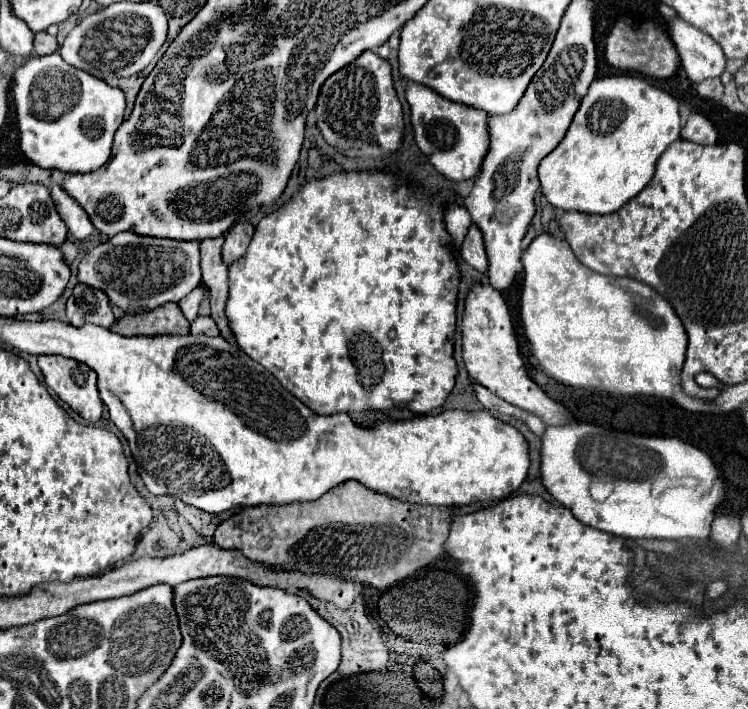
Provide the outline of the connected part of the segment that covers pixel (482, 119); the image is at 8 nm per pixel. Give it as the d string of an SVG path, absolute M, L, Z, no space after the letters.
M416 82L408 84L406 100L412 112L412 128L416 144L428 156L430 164L444 178L454 182L476 178L482 158L488 150L488 130L486 130L488 114L478 108L468 108L464 104L444 100L440 94Z

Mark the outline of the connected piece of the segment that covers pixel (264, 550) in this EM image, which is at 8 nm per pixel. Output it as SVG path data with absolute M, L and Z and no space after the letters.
M346 480L326 492L316 502L300 502L286 506L254 506L254 516L242 520L242 514L234 514L224 520L214 534L214 544L226 550L240 550L248 560L264 564L268 568L296 570L304 574L338 576L352 582L376 586L380 590L394 586L396 582L412 576L418 568L434 564L442 556L442 544L448 538L452 514L448 508L418 506L400 502L392 496L384 496L364 488L356 480Z

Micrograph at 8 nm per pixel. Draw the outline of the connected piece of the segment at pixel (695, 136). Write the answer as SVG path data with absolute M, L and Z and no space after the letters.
M694 114L682 128L682 138L692 140L696 144L714 144L716 136L716 128L700 114Z

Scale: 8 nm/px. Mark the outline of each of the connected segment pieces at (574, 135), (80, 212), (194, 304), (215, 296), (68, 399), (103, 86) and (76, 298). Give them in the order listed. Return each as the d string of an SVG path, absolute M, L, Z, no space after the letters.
M634 76L596 78L564 140L538 166L542 194L562 210L616 212L652 180L658 158L680 138L681 128L678 102L664 90Z
M52 184L50 192L52 192L52 200L56 204L58 214L64 216L64 222L68 224L70 234L78 236L78 238L90 238L94 232L94 226L92 226L88 214L84 212L84 208L76 200L72 200L58 184Z
M196 288L196 290L192 290L182 302L178 302L188 322L194 322L194 320L196 320L196 316L198 316L198 306L200 306L200 300L202 300L202 298L204 298L202 288Z
M224 236L220 238L206 238L200 242L200 254L202 254L202 280L210 290L210 314L216 320L220 334L226 340L232 340L234 334L228 324L226 316L226 302L228 302L228 268L222 262L222 244Z
M38 356L38 366L46 384L60 396L60 400L88 422L100 418L102 400L98 396L98 376L88 364L64 356Z
M54 52L46 56L30 56L16 68L12 96L20 130L20 148L34 164L42 168L58 168L64 172L92 172L110 160L114 132L124 122L126 114L126 96L120 88L112 88L104 80L66 64L62 56Z
M76 284L72 296L66 302L66 316L72 326L82 326L86 322L110 328L114 322L114 312L108 296L102 290Z

